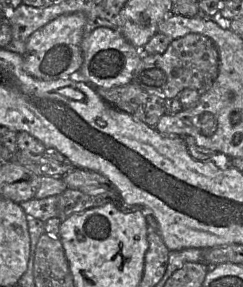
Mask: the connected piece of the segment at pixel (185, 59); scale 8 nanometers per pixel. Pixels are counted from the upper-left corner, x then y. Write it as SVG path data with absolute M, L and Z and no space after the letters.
M187 34L174 39L162 54L142 54L132 83L141 89L171 100L185 89L206 93L215 80L219 68L219 55L212 40L200 34Z

